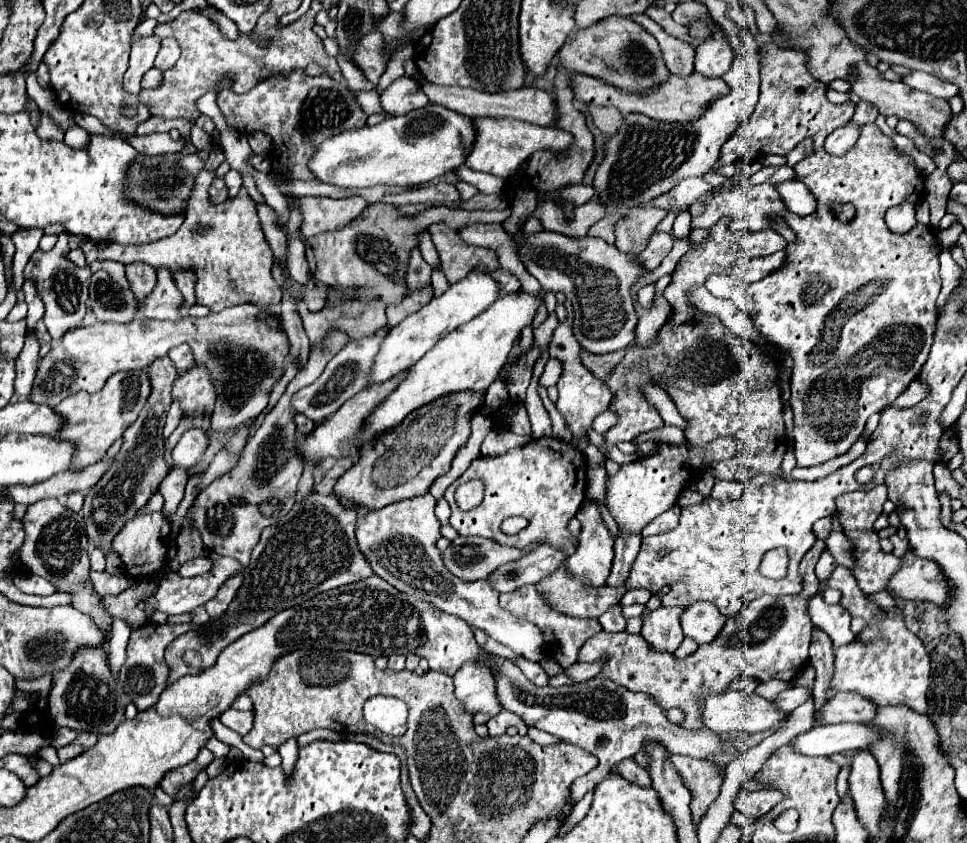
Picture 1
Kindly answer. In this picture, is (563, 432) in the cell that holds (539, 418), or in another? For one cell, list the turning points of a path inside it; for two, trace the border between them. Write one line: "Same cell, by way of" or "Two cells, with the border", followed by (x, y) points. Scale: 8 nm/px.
Two cells, with the border (539, 386), (537, 387), (537, 392), (541, 397), (543, 405), (547, 410), (552, 422), (552, 437)

